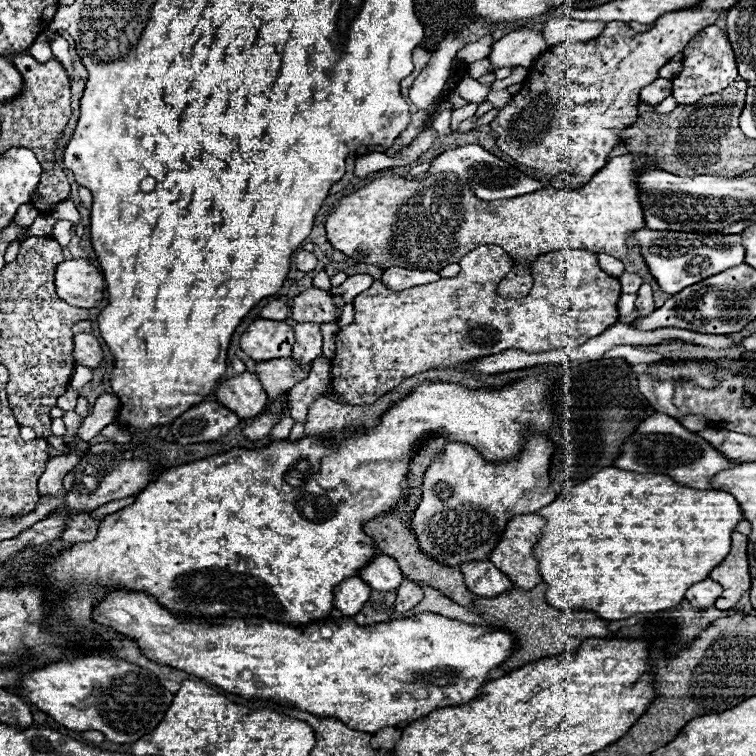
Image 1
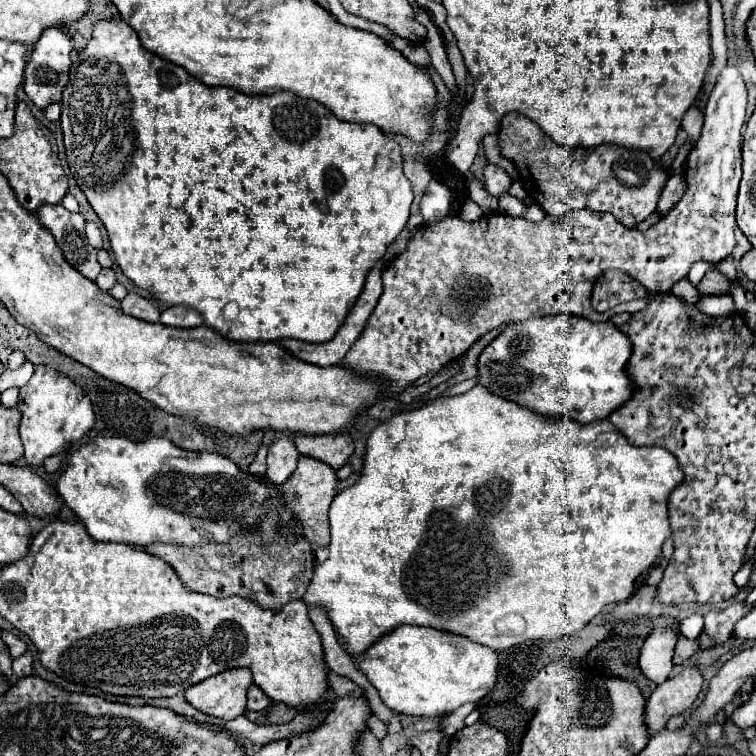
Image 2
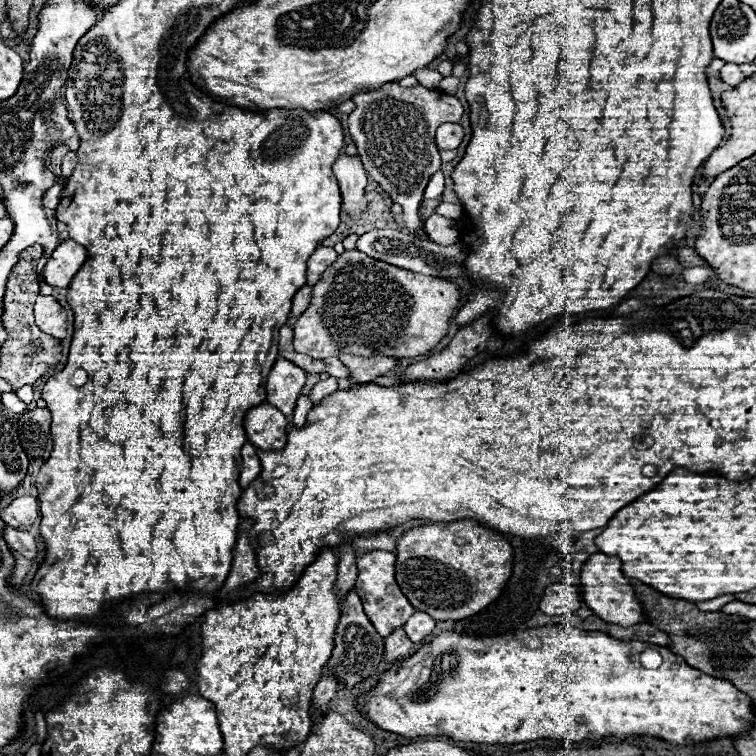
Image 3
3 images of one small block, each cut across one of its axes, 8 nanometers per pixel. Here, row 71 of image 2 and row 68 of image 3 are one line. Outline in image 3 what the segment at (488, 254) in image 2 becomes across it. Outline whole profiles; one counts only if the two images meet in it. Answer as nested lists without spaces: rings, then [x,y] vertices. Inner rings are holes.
[[[726,64],[726,66],[720,70],[720,78],[722,78],[722,82],[726,82],[728,86],[736,88],[740,82],[744,82],[746,76],[740,72],[740,68],[738,68],[736,64]]]

